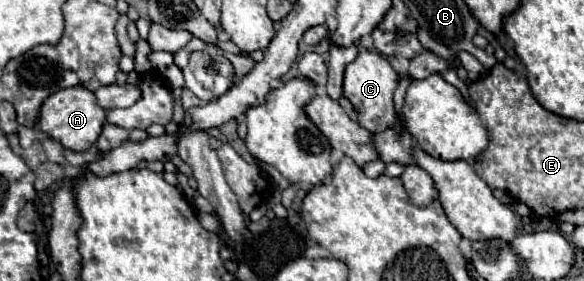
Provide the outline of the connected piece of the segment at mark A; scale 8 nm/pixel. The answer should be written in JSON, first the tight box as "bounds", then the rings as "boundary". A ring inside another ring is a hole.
{"bounds":[38,86,106,152],"boundary":[[[72,86],[72,88],[58,90],[56,94],[44,100],[38,112],[38,130],[48,134],[52,140],[60,142],[66,150],[84,152],[98,140],[100,130],[104,126],[104,118],[106,118],[106,110],[96,104],[94,92],[82,86]]]}

